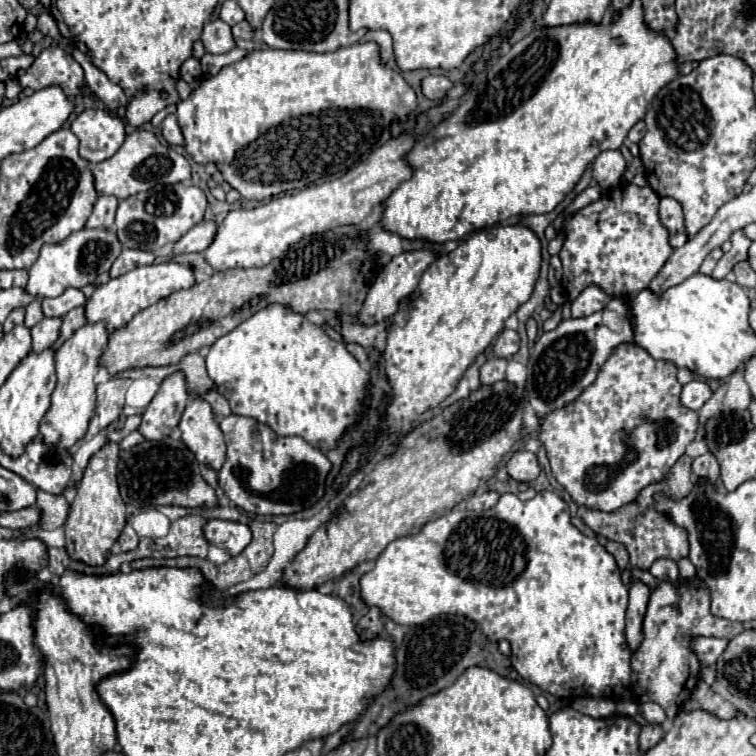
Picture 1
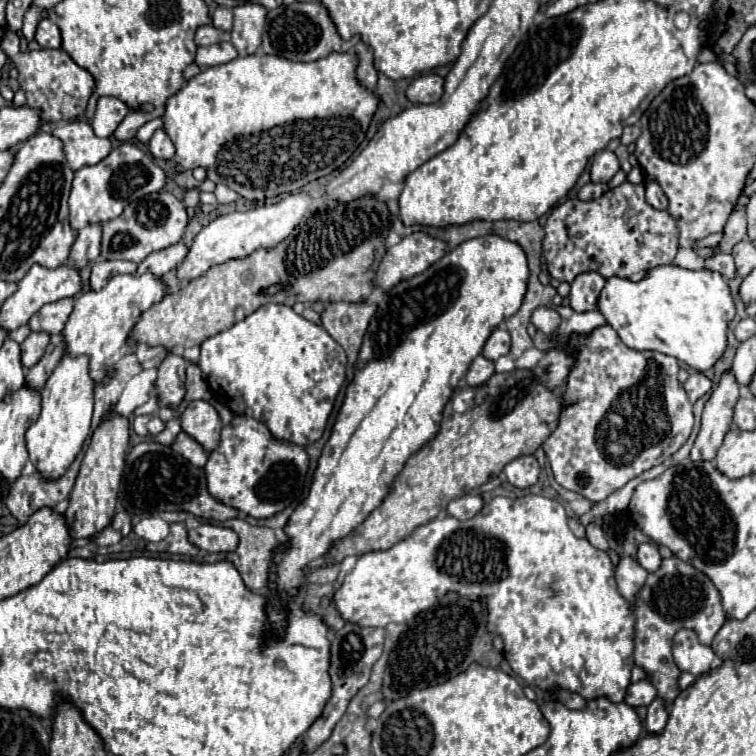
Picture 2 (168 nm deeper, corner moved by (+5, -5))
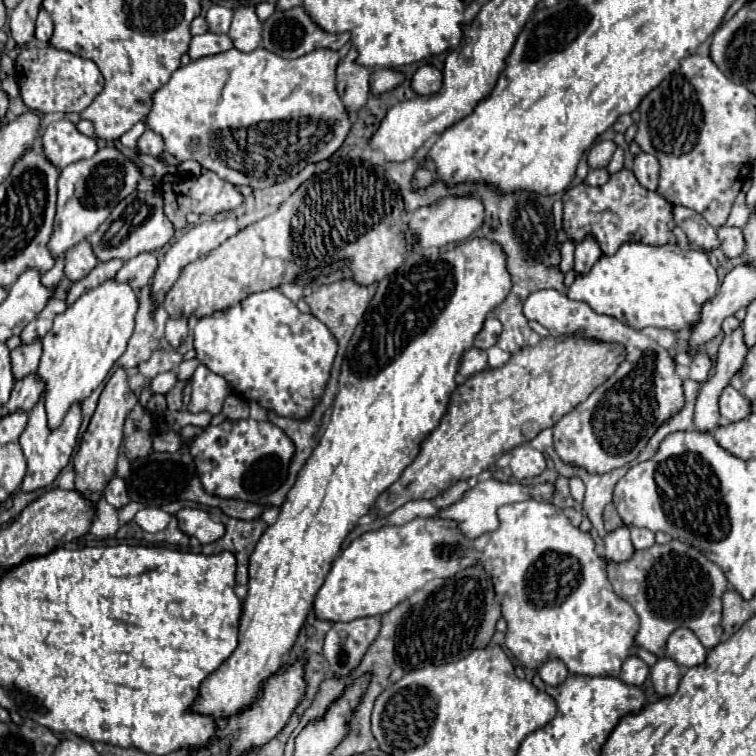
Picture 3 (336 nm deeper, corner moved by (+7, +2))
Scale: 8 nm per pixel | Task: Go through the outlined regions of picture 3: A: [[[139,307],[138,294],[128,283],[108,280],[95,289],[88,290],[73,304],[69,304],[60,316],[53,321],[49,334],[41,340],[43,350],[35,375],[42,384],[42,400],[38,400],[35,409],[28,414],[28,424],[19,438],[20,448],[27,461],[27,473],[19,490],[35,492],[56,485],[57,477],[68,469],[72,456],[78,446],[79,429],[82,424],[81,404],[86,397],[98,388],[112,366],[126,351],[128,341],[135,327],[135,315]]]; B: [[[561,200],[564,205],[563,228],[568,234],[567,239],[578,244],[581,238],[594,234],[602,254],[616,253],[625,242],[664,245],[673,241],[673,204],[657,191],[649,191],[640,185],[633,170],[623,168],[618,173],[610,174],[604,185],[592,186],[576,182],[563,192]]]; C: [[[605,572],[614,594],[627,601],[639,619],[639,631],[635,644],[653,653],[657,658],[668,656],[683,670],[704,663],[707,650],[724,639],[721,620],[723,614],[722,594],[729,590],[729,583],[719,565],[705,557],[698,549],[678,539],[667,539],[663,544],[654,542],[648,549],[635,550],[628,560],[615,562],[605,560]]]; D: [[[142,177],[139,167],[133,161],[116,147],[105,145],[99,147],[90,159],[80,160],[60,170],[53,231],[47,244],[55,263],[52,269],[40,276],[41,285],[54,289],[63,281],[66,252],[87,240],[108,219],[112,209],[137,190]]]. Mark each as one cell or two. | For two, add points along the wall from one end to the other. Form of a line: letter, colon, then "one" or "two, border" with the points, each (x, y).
A: two, border (42, 400), (46, 422), (51, 429), (57, 428), (67, 412), (77, 403), (80, 404)
B: one
C: two, border (706, 650), (689, 628), (679, 626), (665, 641), (666, 655)
D: one

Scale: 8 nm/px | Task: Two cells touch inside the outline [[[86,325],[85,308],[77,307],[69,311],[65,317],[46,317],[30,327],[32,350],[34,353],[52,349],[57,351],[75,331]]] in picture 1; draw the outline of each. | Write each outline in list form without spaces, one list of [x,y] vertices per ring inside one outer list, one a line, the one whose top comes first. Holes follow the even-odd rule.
[[[77,307],[72,311],[69,311],[65,317],[62,317],[62,325],[59,332],[58,339],[55,340],[55,343],[51,345],[51,348],[54,351],[57,351],[67,339],[70,339],[73,336],[75,331],[81,329],[83,325],[86,325],[85,319],[85,308],[84,307]]]
[[[46,317],[41,319],[39,323],[30,327],[30,335],[32,338],[32,350],[34,353],[46,351],[50,349],[51,345],[59,337],[60,328],[62,325],[62,318]]]

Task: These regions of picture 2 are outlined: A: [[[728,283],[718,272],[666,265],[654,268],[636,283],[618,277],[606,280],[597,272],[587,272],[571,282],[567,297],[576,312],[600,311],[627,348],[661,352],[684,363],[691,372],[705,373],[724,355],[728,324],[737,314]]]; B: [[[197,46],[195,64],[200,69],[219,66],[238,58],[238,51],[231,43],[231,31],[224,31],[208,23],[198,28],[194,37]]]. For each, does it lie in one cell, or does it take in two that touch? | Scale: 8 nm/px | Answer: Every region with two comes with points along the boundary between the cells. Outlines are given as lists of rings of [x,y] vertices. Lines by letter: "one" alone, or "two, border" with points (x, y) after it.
A: two, border (606, 280), (597, 299), (598, 310)
B: two, border (230, 41), (219, 41), (197, 47)

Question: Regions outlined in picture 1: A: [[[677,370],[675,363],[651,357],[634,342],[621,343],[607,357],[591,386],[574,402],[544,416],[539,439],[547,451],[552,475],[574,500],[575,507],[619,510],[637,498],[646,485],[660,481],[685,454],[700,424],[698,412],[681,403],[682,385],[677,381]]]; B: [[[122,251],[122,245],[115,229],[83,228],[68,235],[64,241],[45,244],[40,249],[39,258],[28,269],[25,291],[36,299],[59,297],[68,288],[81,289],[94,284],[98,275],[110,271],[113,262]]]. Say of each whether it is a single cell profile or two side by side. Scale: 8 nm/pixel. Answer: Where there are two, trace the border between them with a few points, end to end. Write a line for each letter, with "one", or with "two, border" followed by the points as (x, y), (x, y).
A: one
B: one

